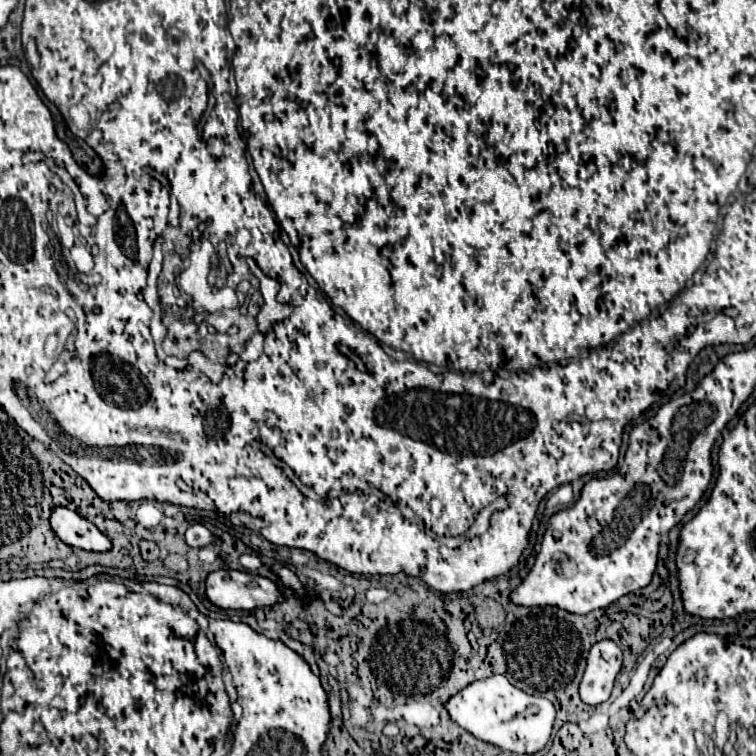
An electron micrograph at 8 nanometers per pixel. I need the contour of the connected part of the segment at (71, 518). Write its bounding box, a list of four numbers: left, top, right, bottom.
[49,506,111,552]

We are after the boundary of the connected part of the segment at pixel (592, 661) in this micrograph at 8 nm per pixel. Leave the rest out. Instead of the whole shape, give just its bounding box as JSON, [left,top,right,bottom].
[581,640,621,706]

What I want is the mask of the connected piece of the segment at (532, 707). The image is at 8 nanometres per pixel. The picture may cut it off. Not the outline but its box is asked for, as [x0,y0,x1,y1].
[445,676,555,754]

